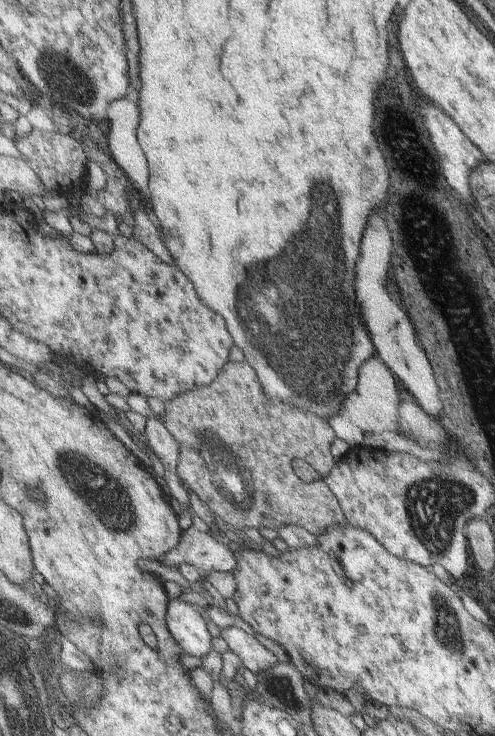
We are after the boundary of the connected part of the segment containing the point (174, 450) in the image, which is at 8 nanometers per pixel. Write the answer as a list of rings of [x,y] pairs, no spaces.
[[[152,419],[148,424],[147,439],[150,448],[160,459],[164,466],[165,478],[168,478],[168,487],[181,506],[185,506],[193,515],[193,526],[198,526],[204,532],[211,531],[209,525],[204,522],[191,506],[190,496],[183,486],[178,473],[178,461],[181,460],[182,446],[178,438],[170,432],[170,428],[160,420]]]

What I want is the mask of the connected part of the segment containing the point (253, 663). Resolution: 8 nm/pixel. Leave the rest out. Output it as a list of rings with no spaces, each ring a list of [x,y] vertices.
[[[231,626],[221,629],[220,636],[226,641],[229,649],[237,654],[245,668],[254,675],[266,672],[280,663],[276,654],[262,646],[254,634],[249,634],[242,628]]]

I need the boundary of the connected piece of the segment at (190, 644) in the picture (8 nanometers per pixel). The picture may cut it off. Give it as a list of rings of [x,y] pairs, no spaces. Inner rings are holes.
[[[173,600],[169,610],[170,632],[178,638],[186,653],[206,658],[214,644],[208,628],[208,617],[202,609],[185,601]]]

